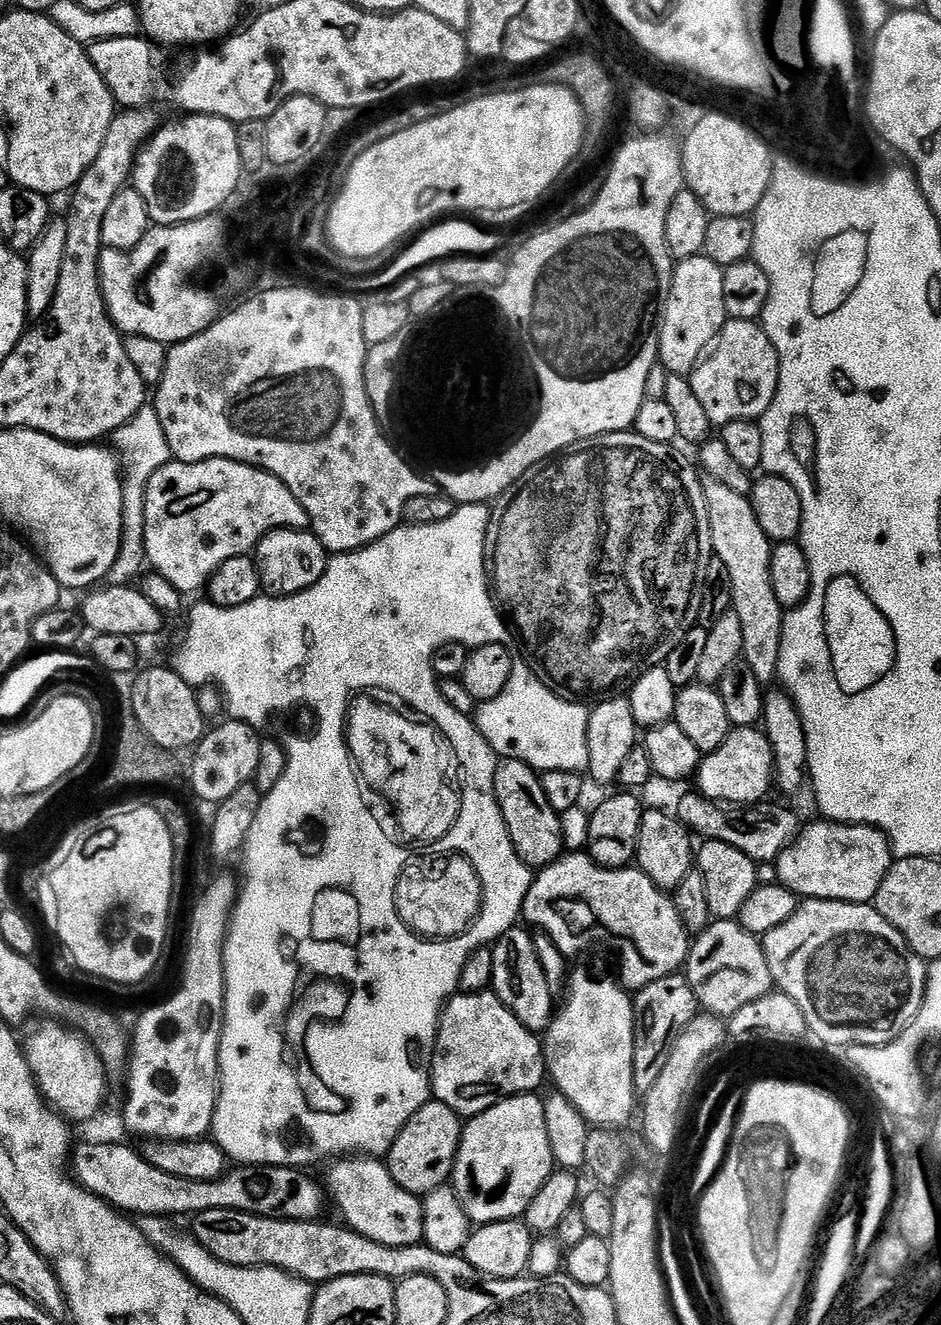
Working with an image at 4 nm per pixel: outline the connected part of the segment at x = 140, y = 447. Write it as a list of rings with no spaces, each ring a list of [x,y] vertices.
[[[145,406],[134,414],[110,437],[111,447],[120,461],[120,475],[124,481],[122,486],[122,542],[118,550],[118,558],[106,577],[111,587],[127,587],[146,568],[146,490],[150,478],[162,470],[172,460],[172,451],[166,442],[166,430],[162,430],[162,418],[158,418],[155,407]]]

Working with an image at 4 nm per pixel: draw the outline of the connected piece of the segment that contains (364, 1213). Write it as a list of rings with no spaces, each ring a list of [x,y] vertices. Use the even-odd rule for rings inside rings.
[[[340,1158],[328,1166],[328,1192],[344,1215],[343,1223],[353,1232],[395,1248],[421,1243],[421,1197],[402,1190],[388,1172],[387,1163],[376,1158]]]

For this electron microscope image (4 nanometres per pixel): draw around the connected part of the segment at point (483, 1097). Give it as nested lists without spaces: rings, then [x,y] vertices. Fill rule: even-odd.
[[[491,990],[482,992],[460,992],[445,1003],[440,1022],[436,1029],[436,1045],[430,1049],[430,1092],[461,1118],[471,1118],[491,1108],[497,1100],[510,1096],[523,1096],[537,1091],[540,1083],[545,1083],[546,1069],[542,1040],[531,1032]]]

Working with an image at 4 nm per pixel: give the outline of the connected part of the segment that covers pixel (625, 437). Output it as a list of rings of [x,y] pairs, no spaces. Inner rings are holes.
[[[635,430],[627,432],[605,432],[602,436],[595,436],[593,440],[586,440],[573,446],[557,455],[551,456],[550,459],[544,461],[543,464],[536,464],[524,475],[518,487],[511,493],[508,505],[504,508],[504,513],[493,518],[488,527],[488,543],[486,545],[486,563],[488,565],[488,575],[490,577],[490,591],[492,599],[496,602],[496,608],[500,611],[500,618],[505,626],[508,627],[508,635],[514,641],[515,647],[522,651],[522,658],[530,666],[530,670],[538,678],[538,682],[542,682],[542,686],[546,686],[546,690],[550,690],[554,694],[558,694],[558,698],[569,700],[575,704],[583,704],[585,706],[595,706],[604,700],[615,700],[623,697],[638,682],[638,678],[642,678],[642,674],[651,668],[659,668],[667,660],[670,650],[674,650],[674,646],[678,646],[678,642],[684,636],[690,627],[690,613],[694,608],[694,597],[698,592],[698,581],[702,571],[702,565],[705,563],[706,555],[709,551],[712,539],[710,538],[710,526],[708,525],[708,511],[706,510],[706,502],[704,501],[704,485],[702,483],[701,473],[698,471],[697,465],[692,464],[688,460],[683,460],[680,456],[672,453],[673,449],[666,444],[647,441]]]

